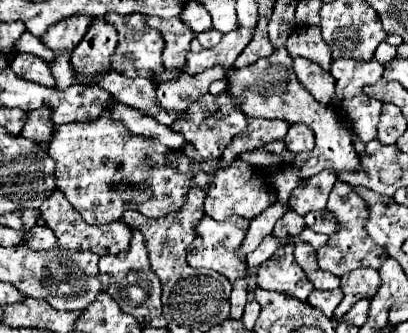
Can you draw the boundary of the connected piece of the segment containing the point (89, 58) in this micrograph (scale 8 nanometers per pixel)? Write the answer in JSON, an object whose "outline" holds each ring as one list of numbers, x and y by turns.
{"outline":[[96,19,78,47,72,51,72,71,82,77,82,85,96,85,96,75,112,71,110,57,118,45,118,33,104,19]]}

